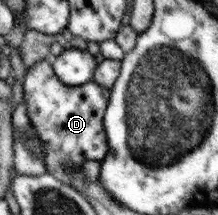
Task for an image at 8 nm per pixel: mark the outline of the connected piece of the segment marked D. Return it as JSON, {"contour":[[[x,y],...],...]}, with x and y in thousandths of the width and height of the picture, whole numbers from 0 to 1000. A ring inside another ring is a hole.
{"contour":[[[234,270],[170,284],[147,312],[124,316],[106,381],[110,479],[128,512],[128,544],[142,581],[165,600],[174,628],[193,642],[211,716],[202,716],[216,809],[266,833],[284,860],[330,851],[330,828],[312,819],[312,772],[367,772],[413,744],[454,744],[468,753],[491,735],[505,698],[505,656],[491,647],[486,581],[472,549],[486,544],[491,488],[505,470],[509,419],[440,381],[390,386],[381,400],[294,391],[271,353],[252,344]]]}

